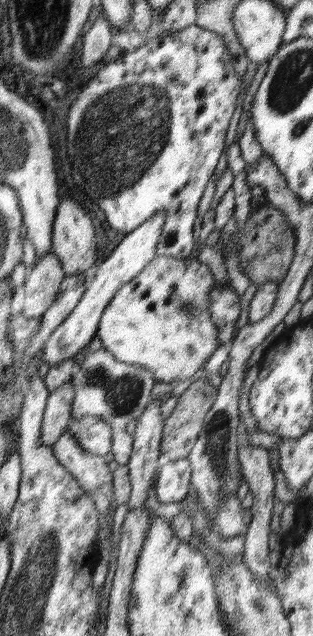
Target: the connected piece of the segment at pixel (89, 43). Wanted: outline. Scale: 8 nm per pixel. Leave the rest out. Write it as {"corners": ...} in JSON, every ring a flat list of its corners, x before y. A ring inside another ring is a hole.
{"corners":[[99,16,93,23,92,27,84,33,83,37,83,57,81,57,81,65,91,67,97,61,97,68,102,64,102,59,109,51,113,42,112,29,110,22,104,16]]}

